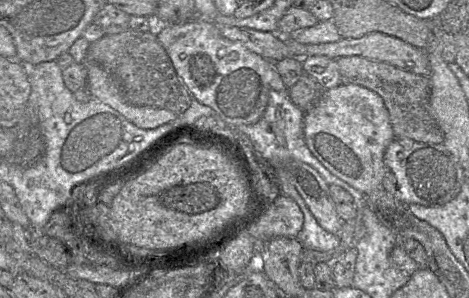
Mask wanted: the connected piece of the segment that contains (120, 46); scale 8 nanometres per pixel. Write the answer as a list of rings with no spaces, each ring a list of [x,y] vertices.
[[[128,29],[118,34],[105,34],[90,43],[85,62],[97,63],[106,69],[116,79],[123,97],[133,105],[165,109],[179,116],[189,108],[193,99],[158,41],[155,30],[138,32]]]

